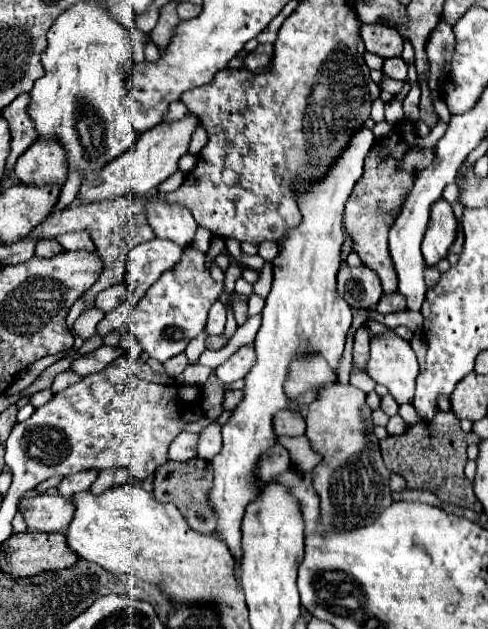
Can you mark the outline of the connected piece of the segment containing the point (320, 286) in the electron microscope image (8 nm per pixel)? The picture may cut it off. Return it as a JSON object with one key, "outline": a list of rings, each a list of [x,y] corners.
{"outline":[[[365,127],[349,143],[349,151],[341,155],[341,163],[329,171],[329,179],[323,179],[317,187],[297,187],[301,195],[303,221],[285,239],[281,239],[281,251],[273,259],[273,287],[267,295],[263,309],[263,323],[255,337],[257,361],[245,377],[243,401],[233,409],[233,415],[223,425],[223,449],[211,461],[215,477],[209,489],[209,507],[217,515],[215,535],[229,547],[235,563],[241,563],[241,521],[245,507],[257,499],[263,483],[257,477],[259,461],[265,453],[277,445],[273,431],[273,415],[281,409],[291,409],[293,399],[285,393],[289,379],[289,365],[305,355],[323,357],[337,375],[347,331],[351,327],[351,307],[337,295],[335,281],[341,265],[341,245],[345,241],[343,211],[345,203],[363,175],[363,161],[375,143],[375,135]]]}

